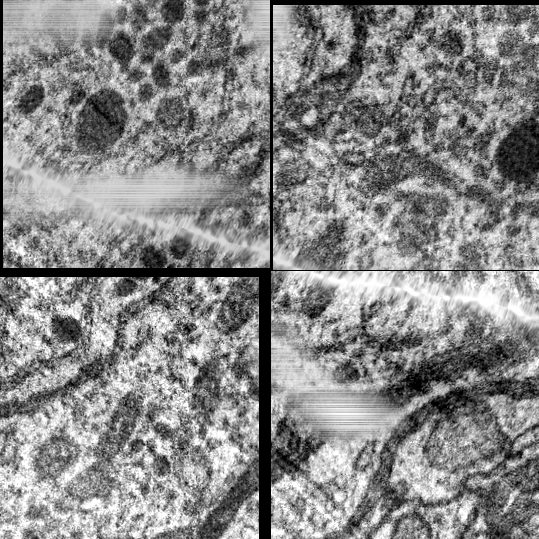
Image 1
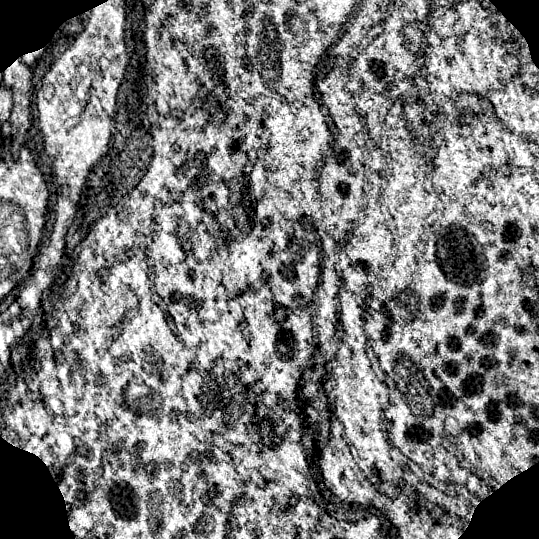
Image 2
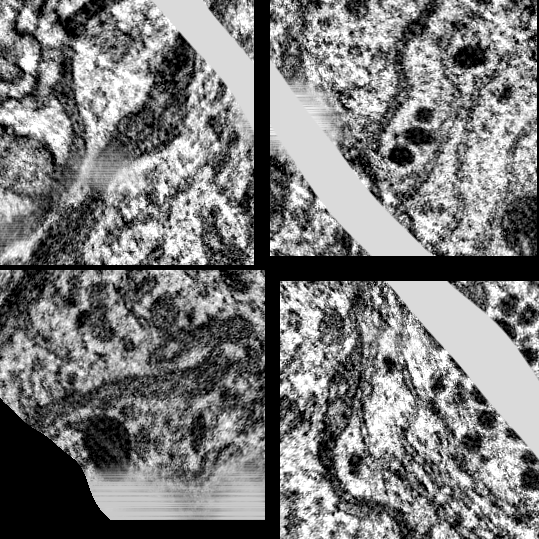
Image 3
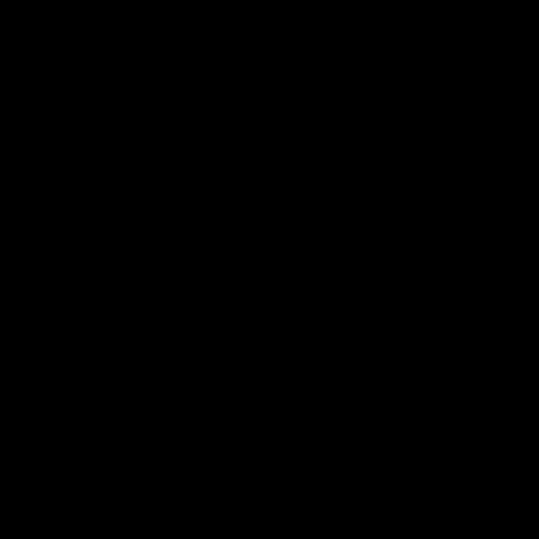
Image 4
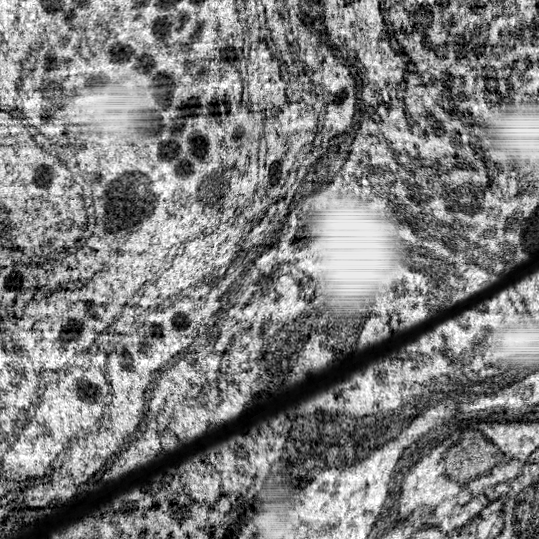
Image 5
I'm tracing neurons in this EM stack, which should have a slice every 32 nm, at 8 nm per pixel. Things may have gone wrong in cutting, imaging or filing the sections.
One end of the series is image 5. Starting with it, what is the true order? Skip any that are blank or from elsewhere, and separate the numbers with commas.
5, 3, 1, 2

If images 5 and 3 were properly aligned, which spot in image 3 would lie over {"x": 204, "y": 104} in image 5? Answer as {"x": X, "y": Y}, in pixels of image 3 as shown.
{"x": 473, "y": 398}

